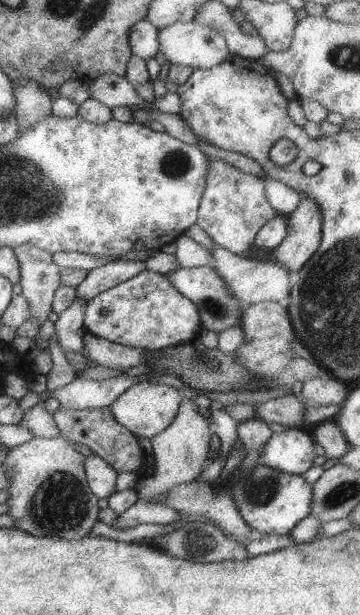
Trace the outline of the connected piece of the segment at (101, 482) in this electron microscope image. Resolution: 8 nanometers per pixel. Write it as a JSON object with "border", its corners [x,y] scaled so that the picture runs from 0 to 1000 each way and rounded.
{"border":[[[264,738],[236,741],[231,753],[253,802],[272,811],[300,810],[319,798],[317,789],[328,769],[294,750],[286,750]]]}

